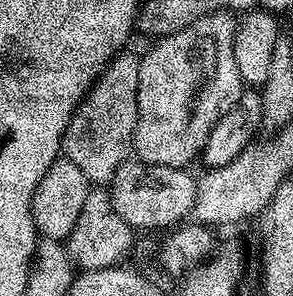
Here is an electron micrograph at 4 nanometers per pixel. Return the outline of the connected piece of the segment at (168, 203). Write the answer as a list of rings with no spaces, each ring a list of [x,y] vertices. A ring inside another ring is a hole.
[[[130,158],[117,167],[117,173],[114,174],[107,191],[116,213],[132,229],[169,230],[192,213],[197,201],[197,180],[185,168],[142,164],[140,160]]]

